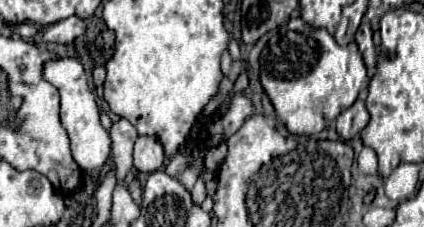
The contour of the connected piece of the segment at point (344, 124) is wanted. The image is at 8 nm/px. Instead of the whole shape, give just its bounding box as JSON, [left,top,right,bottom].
[336,99,368,141]

